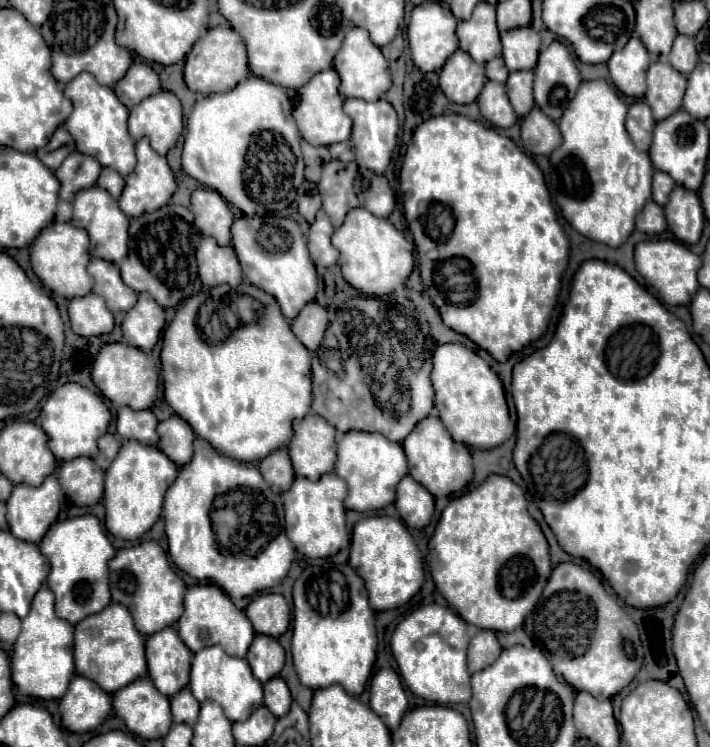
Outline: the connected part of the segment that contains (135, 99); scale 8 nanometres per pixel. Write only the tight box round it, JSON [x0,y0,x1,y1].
[115,63,161,109]

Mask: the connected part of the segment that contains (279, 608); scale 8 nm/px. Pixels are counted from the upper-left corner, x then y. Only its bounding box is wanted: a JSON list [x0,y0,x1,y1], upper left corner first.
[245,593,289,637]

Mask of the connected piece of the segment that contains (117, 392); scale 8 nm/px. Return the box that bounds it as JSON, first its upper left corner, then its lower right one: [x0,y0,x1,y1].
[93,343,159,411]

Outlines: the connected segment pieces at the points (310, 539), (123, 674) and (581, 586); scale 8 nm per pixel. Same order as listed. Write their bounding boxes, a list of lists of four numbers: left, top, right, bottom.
[[283,473,349,557],[73,603,147,691],[527,563,643,699]]

